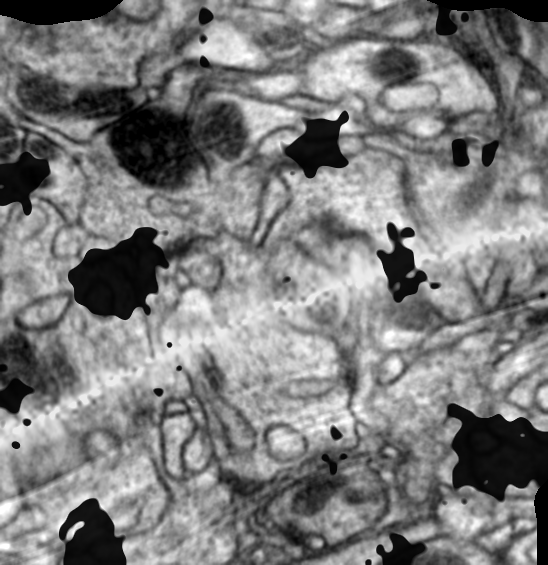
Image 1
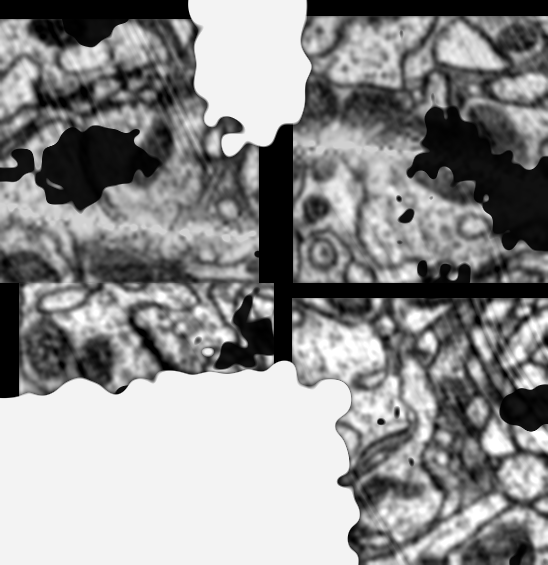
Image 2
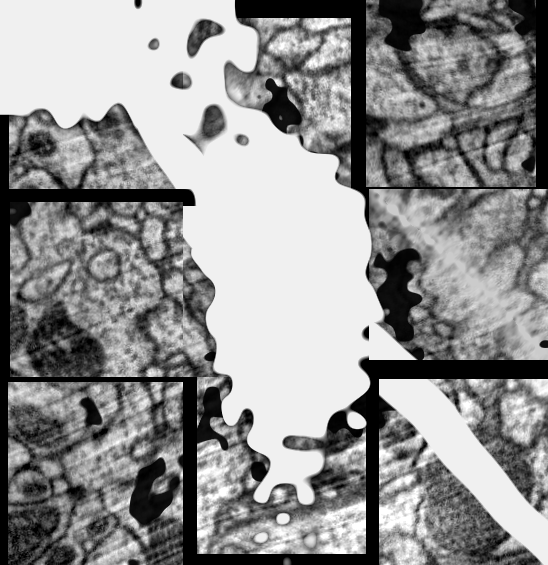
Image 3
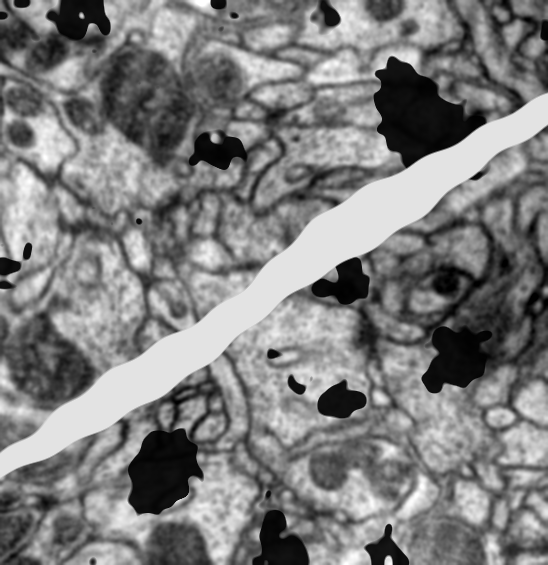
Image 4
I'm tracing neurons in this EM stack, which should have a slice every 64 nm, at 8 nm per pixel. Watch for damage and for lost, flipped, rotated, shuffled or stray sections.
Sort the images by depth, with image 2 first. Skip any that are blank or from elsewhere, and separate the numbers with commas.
2, 1, 3, 4

